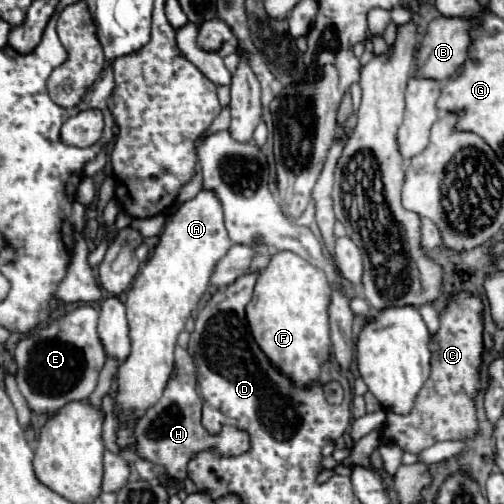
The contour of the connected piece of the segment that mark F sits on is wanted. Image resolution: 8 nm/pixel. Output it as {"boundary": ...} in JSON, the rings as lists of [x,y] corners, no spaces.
{"boundary":[[[276,252],[260,274],[254,296],[246,306],[246,318],[254,340],[298,386],[318,380],[320,364],[330,358],[326,304],[330,304],[330,284],[326,274],[294,252]]]}

